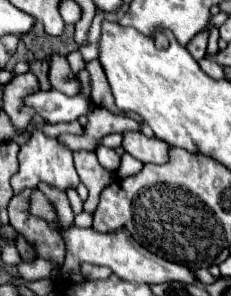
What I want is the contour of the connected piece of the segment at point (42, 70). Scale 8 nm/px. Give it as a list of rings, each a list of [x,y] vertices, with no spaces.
[[[32,60],[30,62],[30,66],[32,66],[32,72],[38,76],[38,80],[40,80],[40,88],[42,90],[50,90],[52,86],[50,86],[50,82],[48,82],[48,62],[46,60]]]

